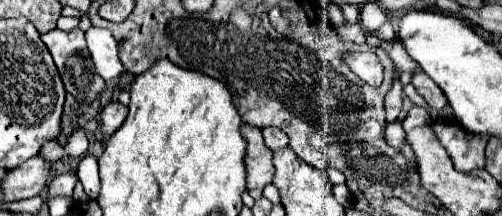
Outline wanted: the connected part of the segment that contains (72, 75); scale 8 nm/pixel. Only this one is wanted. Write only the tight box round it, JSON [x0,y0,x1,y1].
[42,28,106,106]

